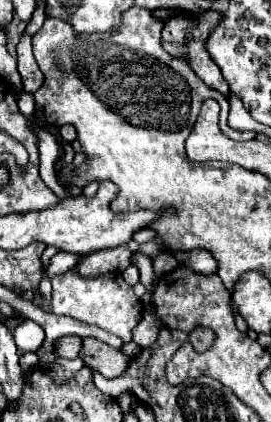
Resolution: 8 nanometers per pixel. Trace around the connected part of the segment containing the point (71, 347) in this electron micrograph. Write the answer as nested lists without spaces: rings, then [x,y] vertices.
[[[67,335],[55,341],[55,355],[61,359],[75,359],[81,351],[81,337],[77,335]]]

